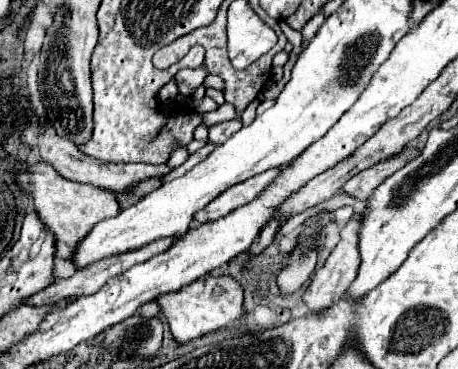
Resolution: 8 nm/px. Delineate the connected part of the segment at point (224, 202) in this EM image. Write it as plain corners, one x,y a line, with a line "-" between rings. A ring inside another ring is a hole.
282,166
266,170
258,176
252,176
250,180
230,186
226,192
222,192
222,196
212,200
202,212
198,212
198,216
194,216
194,220
200,224
208,222
208,220
218,220
218,218
230,214
232,210
242,208
242,204
250,204
280,176
280,172
282,172

